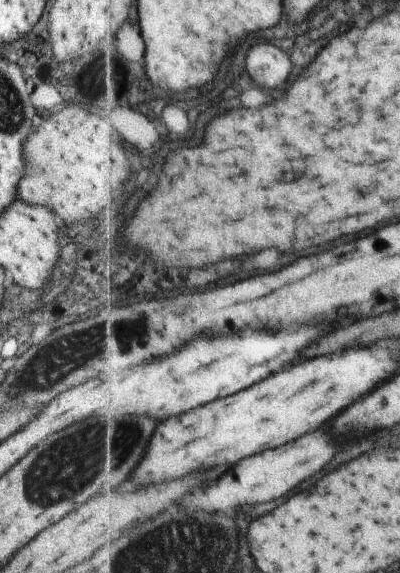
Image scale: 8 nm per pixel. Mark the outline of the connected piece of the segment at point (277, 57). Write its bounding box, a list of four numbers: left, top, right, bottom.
[248,43,292,87]

